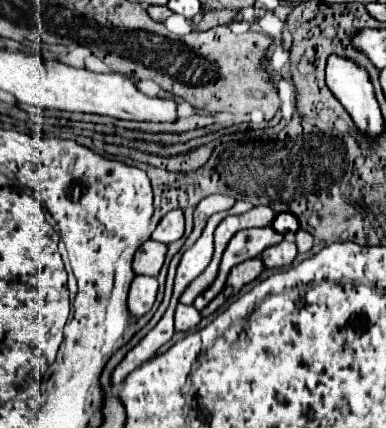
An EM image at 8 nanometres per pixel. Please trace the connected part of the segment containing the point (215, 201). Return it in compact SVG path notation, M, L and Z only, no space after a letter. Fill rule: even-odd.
M209 195L209 197L205 197L205 199L195 207L195 229L193 229L193 233L187 237L187 241L185 241L185 245L183 245L181 251L189 249L189 247L201 237L203 227L205 227L207 219L209 219L213 213L217 213L217 211L227 211L227 209L231 209L233 205L235 205L235 199L233 199L233 197L227 197L227 195Z

